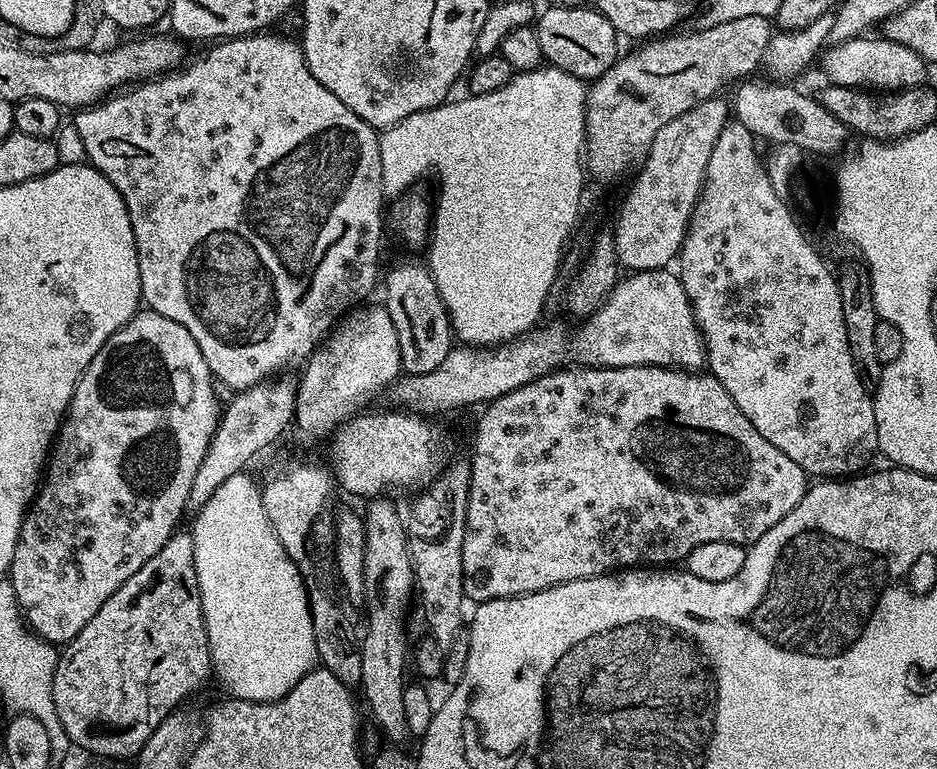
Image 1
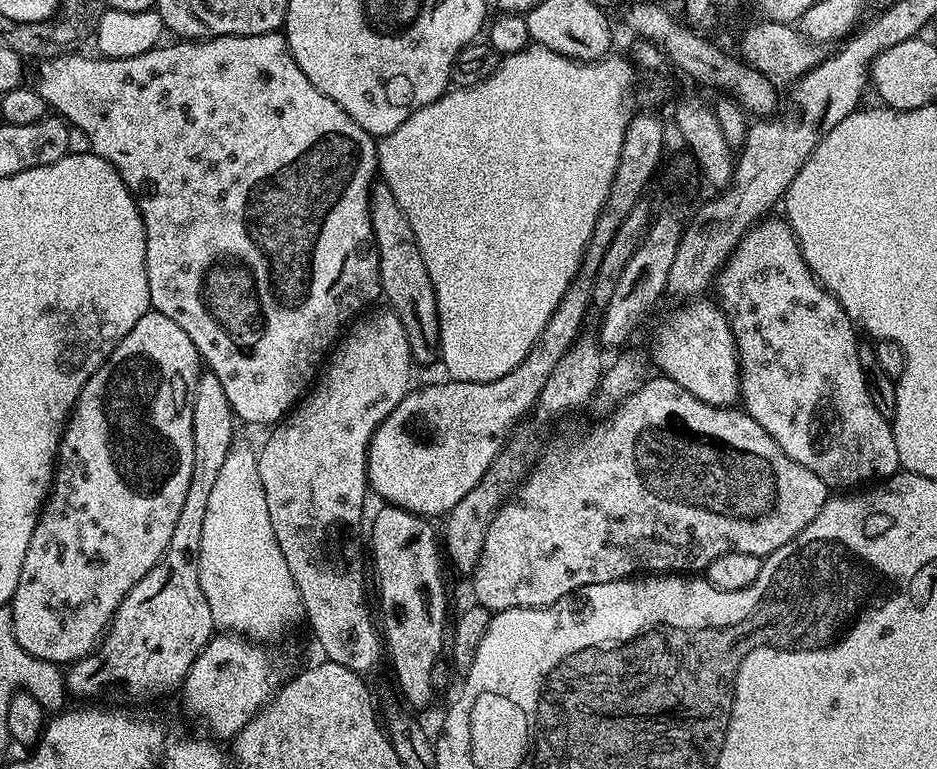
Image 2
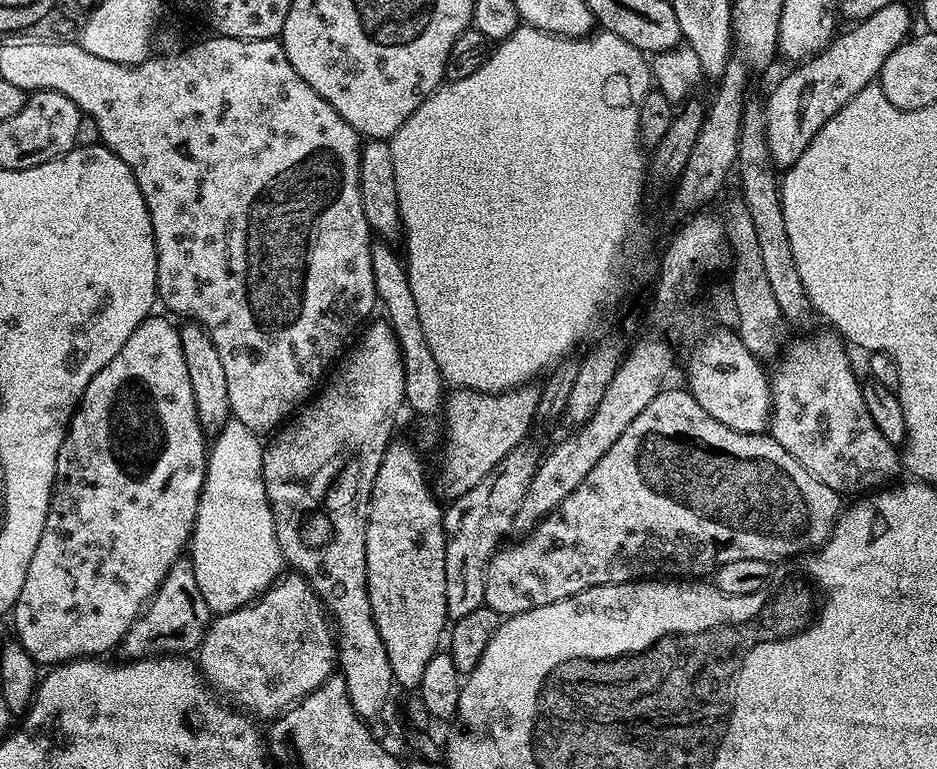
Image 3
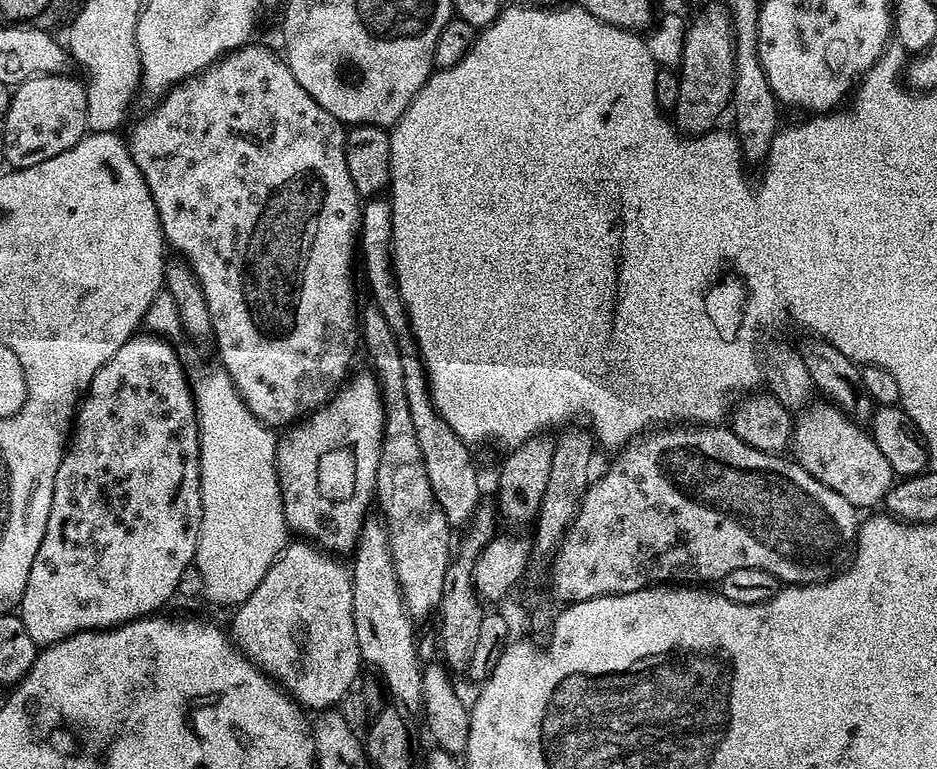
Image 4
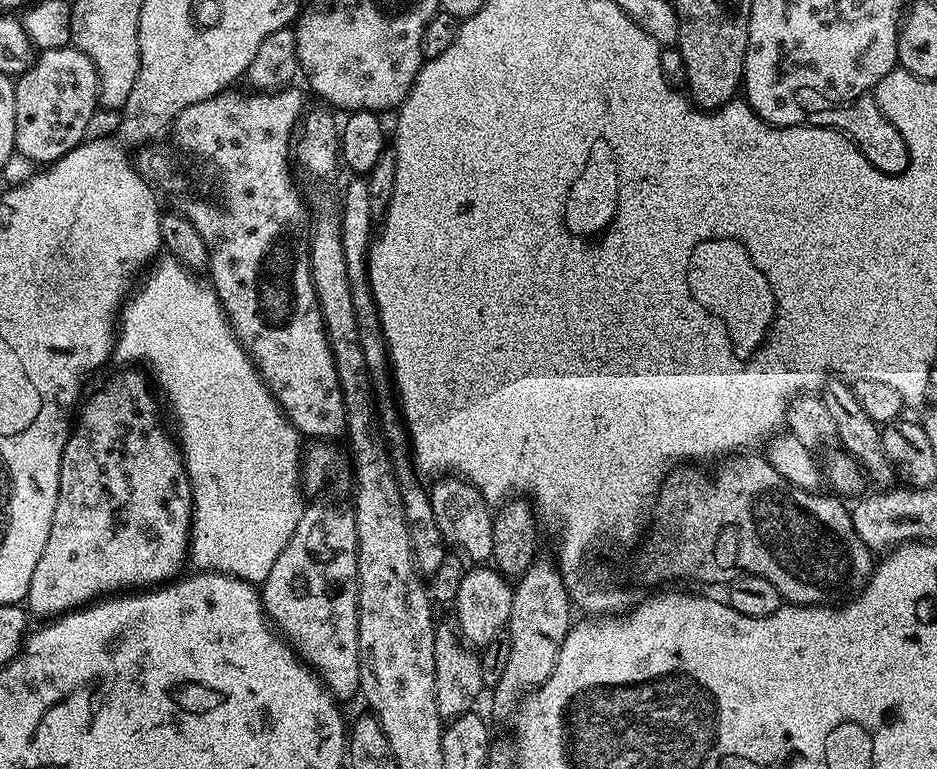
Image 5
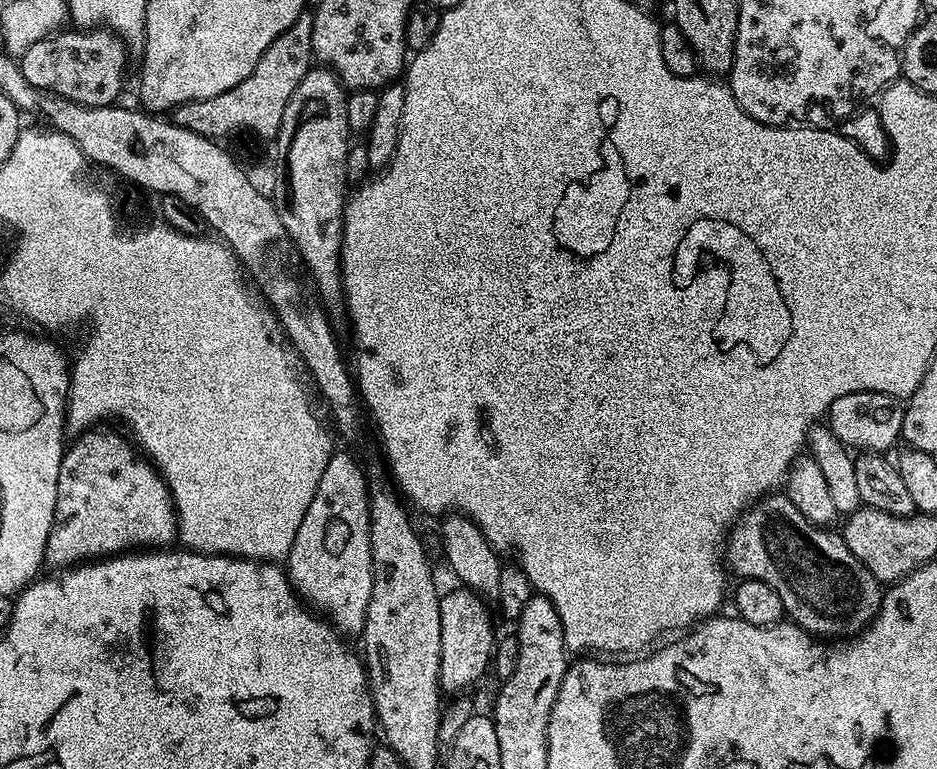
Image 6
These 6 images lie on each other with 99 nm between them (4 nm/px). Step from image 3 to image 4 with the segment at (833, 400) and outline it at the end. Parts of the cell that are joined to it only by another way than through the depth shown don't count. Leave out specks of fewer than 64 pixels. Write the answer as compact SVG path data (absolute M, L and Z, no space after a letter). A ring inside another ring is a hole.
M809 403L806 410L795 417L790 448L791 451L796 451L794 453L796 463L804 467L811 476L818 478L822 486L842 494L842 498L846 498L846 502L850 502L856 509L864 510L874 507L875 504L879 505L892 489L894 473L890 470L890 462L886 462L886 457L882 455L882 450L878 450L878 446L872 441L871 431L865 430L855 420L850 419L835 404L816 403Z

